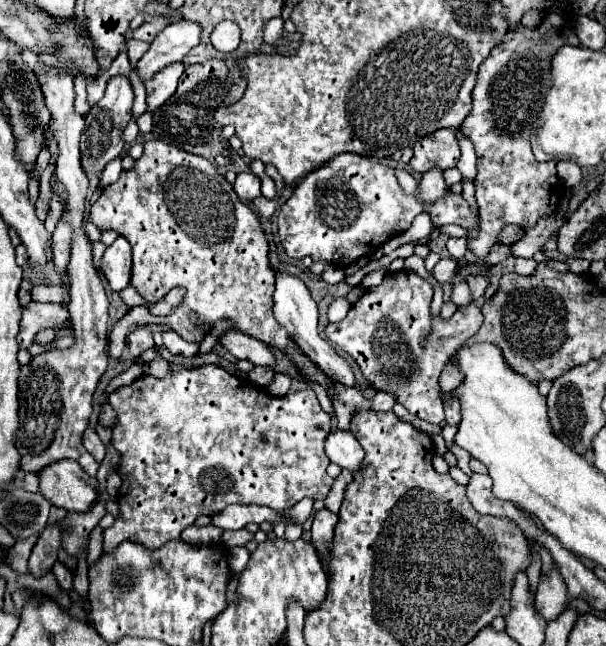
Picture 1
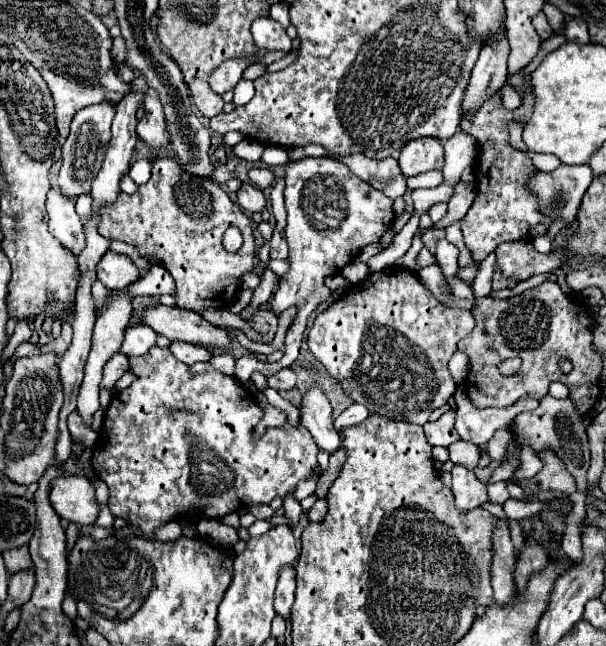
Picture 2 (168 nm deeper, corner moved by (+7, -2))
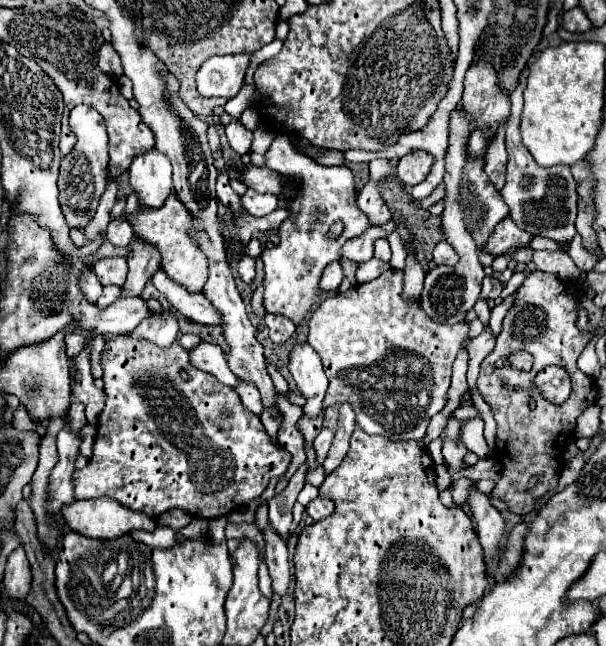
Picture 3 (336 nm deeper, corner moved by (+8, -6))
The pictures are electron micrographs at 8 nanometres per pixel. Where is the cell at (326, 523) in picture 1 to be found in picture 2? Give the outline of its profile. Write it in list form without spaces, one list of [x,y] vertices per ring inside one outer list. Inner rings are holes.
[[[317,500],[317,502],[311,506],[311,510],[307,512],[307,516],[309,516],[311,522],[321,522],[321,520],[325,518],[325,514],[327,514],[327,502],[325,502],[325,500]]]

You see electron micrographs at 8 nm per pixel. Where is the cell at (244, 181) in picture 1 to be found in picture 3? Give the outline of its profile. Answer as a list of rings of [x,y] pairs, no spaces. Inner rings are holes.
[[[248,188],[246,194],[242,196],[242,206],[252,216],[260,218],[260,216],[266,216],[278,208],[278,198],[274,194],[260,194],[260,192],[254,192],[252,188]]]

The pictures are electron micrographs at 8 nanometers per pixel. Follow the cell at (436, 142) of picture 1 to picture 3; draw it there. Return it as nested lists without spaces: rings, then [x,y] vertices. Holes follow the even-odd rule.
[[[412,150],[406,156],[402,156],[396,166],[398,180],[406,186],[414,186],[428,176],[432,164],[434,164],[432,154],[428,154],[426,150]]]

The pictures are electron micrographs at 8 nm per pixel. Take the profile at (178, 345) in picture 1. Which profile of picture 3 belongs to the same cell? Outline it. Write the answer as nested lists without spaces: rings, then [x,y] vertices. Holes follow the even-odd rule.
[[[200,342],[198,346],[194,346],[190,350],[190,360],[194,364],[194,368],[208,372],[212,376],[216,376],[222,384],[234,388],[238,384],[238,378],[230,372],[224,352],[220,346],[216,344],[208,344],[208,342]]]

